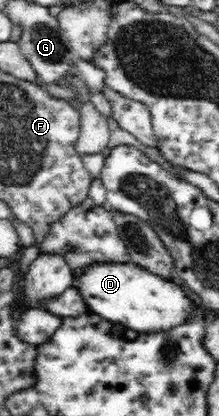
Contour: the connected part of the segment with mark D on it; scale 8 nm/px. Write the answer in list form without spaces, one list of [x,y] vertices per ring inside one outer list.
[[[93,261],[72,279],[89,311],[109,323],[123,324],[129,334],[169,331],[173,326],[181,325],[181,321],[193,317],[193,300],[183,286],[133,262]]]

